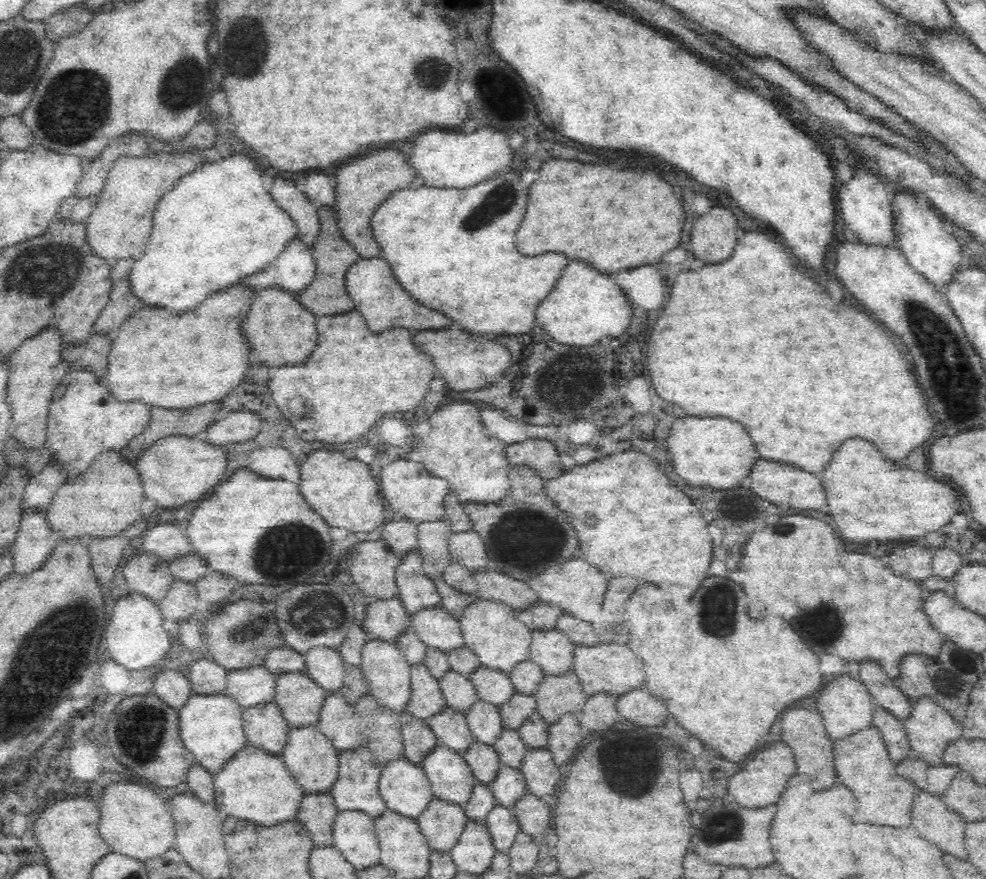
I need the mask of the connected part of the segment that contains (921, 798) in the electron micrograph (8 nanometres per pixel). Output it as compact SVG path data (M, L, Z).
M923 790L915 792L912 802L912 824L918 834L930 842L934 842L940 850L965 859L964 820L946 806L939 795Z

